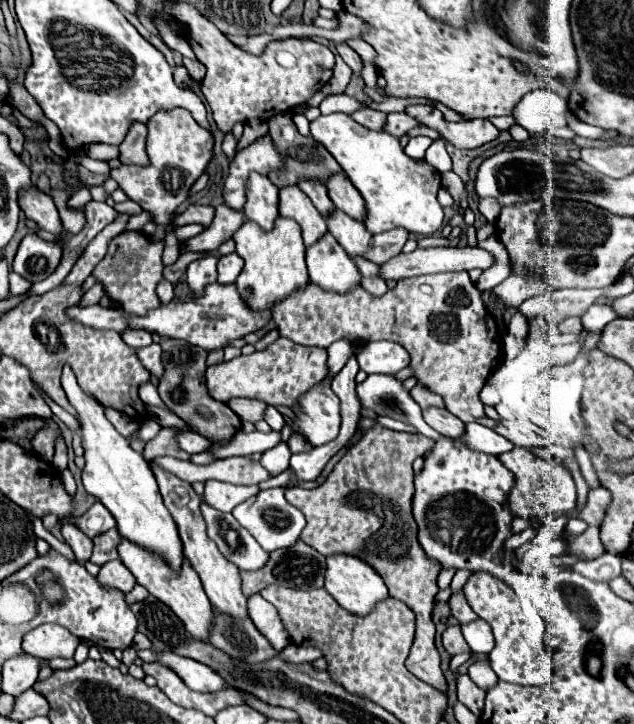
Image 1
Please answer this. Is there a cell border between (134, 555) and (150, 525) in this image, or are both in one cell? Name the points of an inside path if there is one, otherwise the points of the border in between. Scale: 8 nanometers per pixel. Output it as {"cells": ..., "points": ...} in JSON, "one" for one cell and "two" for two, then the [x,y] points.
{"cells":"two","points":[[121,537],[134,541],[136,544],[155,552],[157,555],[162,555],[169,562],[168,566],[171,566],[175,571],[180,571],[183,555]]}

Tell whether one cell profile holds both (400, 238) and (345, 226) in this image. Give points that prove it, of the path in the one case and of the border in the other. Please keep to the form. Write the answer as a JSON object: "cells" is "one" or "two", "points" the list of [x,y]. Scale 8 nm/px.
{"cells":"two","points":[[362,257],[364,255],[365,249],[369,248],[373,235]]}

